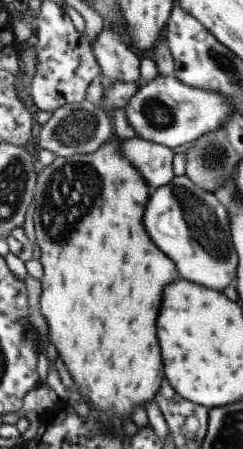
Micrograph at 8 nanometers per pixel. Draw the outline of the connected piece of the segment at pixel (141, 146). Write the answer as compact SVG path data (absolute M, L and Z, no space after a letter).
M139 137L120 139L118 150L139 171L143 180L154 189L173 177L171 148Z

